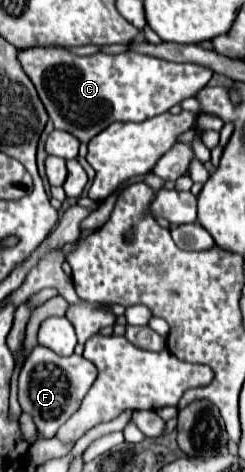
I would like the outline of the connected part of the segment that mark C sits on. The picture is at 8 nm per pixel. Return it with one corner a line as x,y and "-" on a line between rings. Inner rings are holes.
33,47
19,51
23,71
33,81
55,129
89,143
115,121
145,121
169,111
187,97
195,97
211,79
211,69
193,63
169,63
151,55
125,51
119,55
75,55
57,47

